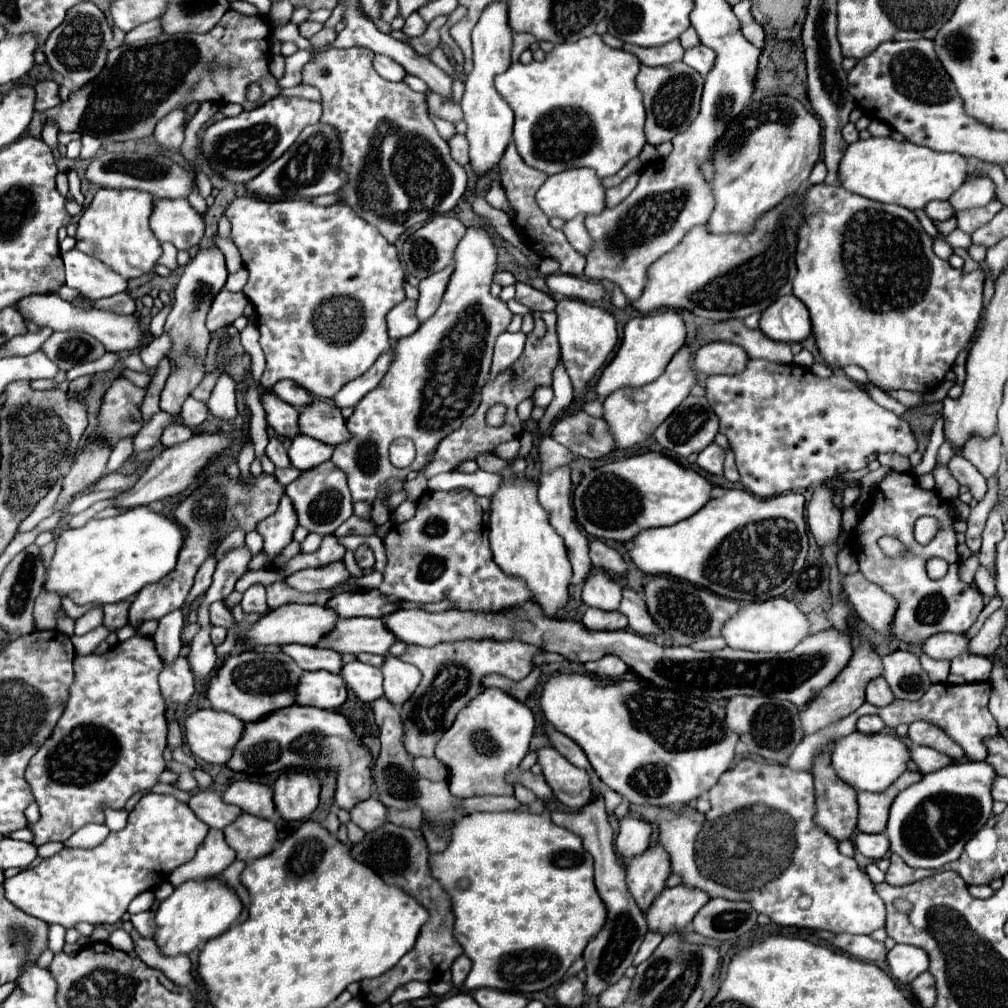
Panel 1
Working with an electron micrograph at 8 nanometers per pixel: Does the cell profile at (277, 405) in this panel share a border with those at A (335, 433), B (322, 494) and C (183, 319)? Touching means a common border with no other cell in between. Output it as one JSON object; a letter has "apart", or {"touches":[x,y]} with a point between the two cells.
{"A":{"touches":[297,422]},"B":"apart","C":"apart"}

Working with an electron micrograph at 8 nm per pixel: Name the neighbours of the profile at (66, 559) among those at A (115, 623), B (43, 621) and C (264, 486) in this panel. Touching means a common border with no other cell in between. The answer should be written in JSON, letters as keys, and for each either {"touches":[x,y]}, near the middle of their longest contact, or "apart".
{"A":{"touches":[116,603]},"B":{"touches":[51,591]},"C":{"touches":[176,561]}}

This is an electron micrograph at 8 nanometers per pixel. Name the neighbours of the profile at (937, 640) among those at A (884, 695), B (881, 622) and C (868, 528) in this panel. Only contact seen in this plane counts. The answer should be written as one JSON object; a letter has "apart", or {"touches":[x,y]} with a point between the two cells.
{"A":"apart","B":"apart","C":{"touches":[942,632]}}

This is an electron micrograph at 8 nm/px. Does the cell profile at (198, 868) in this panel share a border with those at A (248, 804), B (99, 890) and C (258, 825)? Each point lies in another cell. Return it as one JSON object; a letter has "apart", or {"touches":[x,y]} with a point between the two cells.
{"A":"apart","B":{"touches":[191,858]},"C":{"touches":[228,844]}}

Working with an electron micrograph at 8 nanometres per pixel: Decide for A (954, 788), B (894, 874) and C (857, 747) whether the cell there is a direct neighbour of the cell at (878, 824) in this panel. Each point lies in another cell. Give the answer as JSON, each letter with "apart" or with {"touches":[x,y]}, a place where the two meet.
{"A":{"touches":[894,799]},"B":"apart","C":{"touches":[886,789]}}

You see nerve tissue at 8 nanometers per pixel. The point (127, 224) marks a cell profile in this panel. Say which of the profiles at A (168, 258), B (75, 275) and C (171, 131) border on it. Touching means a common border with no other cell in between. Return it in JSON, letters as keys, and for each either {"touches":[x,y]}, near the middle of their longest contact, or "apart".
{"A":{"touches":[161,253]},"B":{"touches":[104,264]},"C":"apart"}

